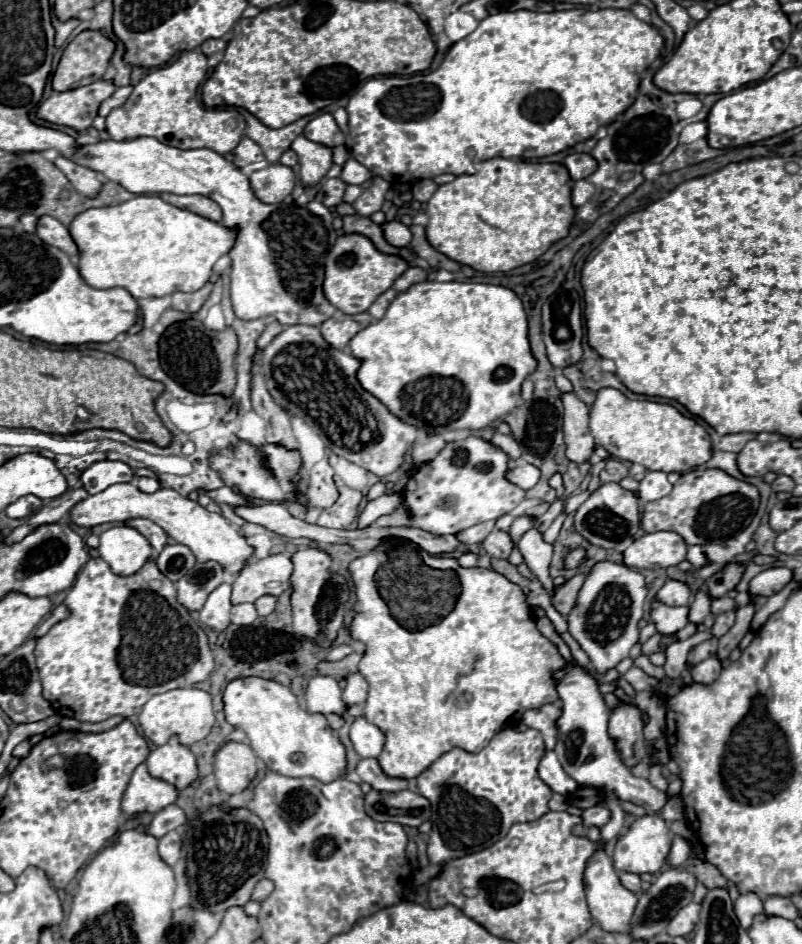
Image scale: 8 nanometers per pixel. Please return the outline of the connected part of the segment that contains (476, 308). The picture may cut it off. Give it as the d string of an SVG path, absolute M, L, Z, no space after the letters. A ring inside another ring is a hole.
M427 280L397 294L385 316L361 330L349 342L349 348L353 356L363 360L357 372L361 386L385 402L401 420L427 432L435 432L443 426L453 430L475 430L509 414L521 398L523 380L537 368L527 330L523 304L519 296L505 286Z

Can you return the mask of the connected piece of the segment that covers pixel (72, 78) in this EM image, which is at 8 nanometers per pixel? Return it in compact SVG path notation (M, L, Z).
M83 30L65 48L53 74L53 90L87 86L101 78L115 52L115 42L97 30Z

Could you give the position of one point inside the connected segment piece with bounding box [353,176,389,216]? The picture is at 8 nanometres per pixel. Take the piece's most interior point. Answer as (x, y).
(371, 199)

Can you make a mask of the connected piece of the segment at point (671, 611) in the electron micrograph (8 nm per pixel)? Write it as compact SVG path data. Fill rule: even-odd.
M661 602L651 604L651 622L655 624L657 632L663 636L673 636L681 628L687 626L689 618L685 612L687 608L675 608L675 606L665 606Z

